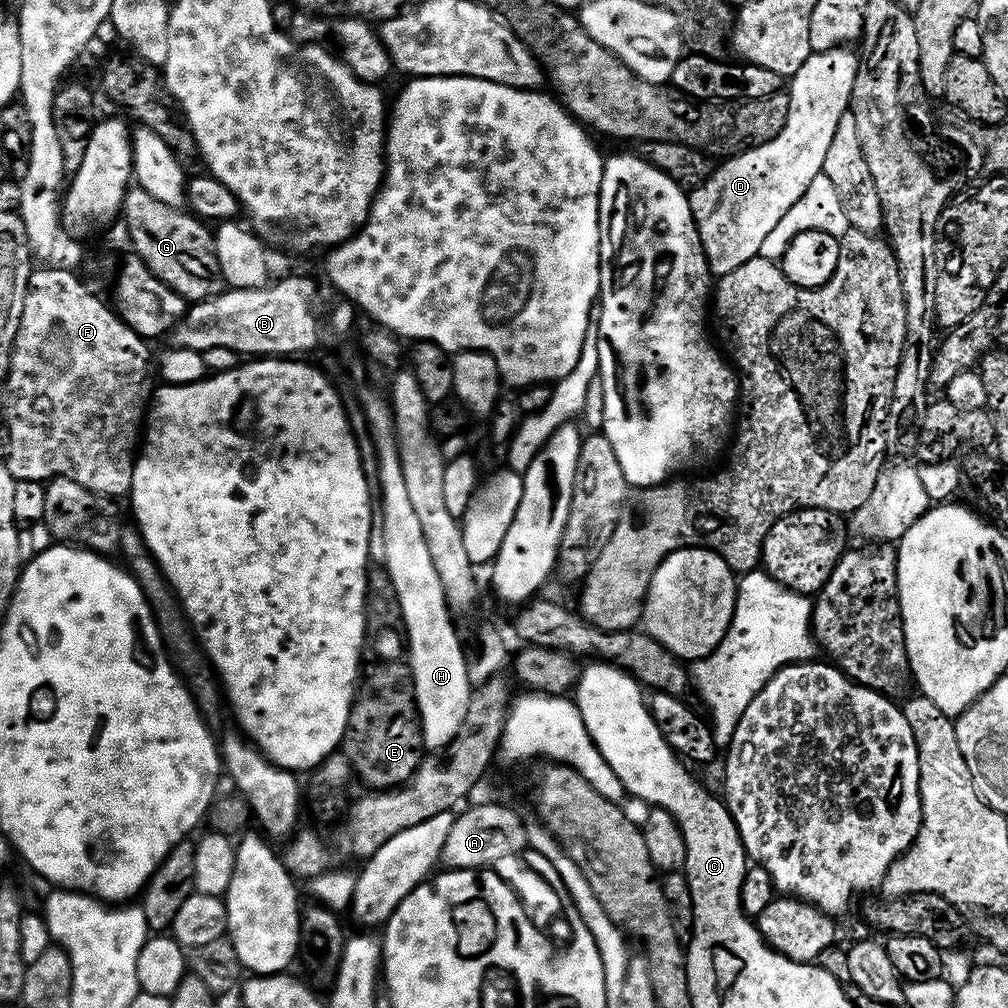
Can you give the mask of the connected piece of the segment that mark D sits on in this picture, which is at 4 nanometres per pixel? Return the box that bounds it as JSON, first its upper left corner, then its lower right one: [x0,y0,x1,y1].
[691,47,860,278]

